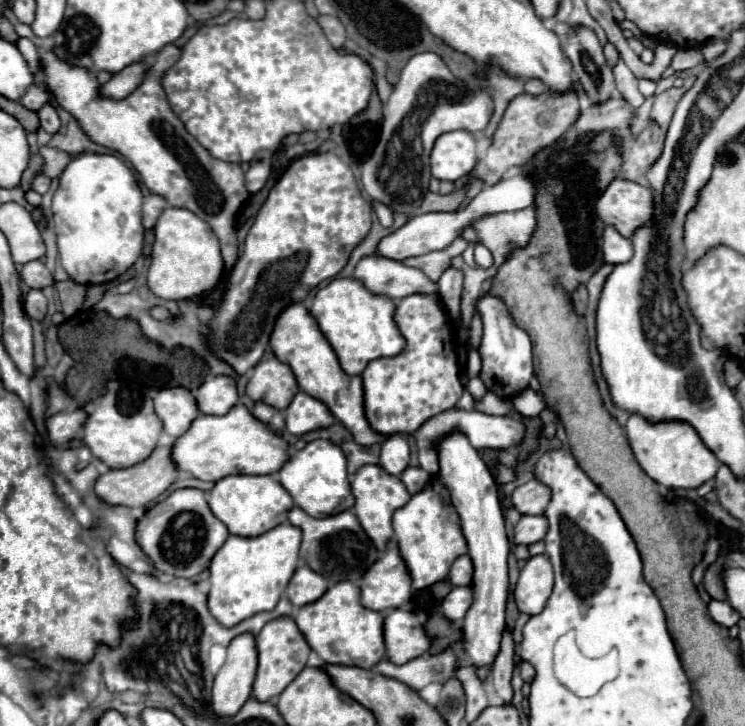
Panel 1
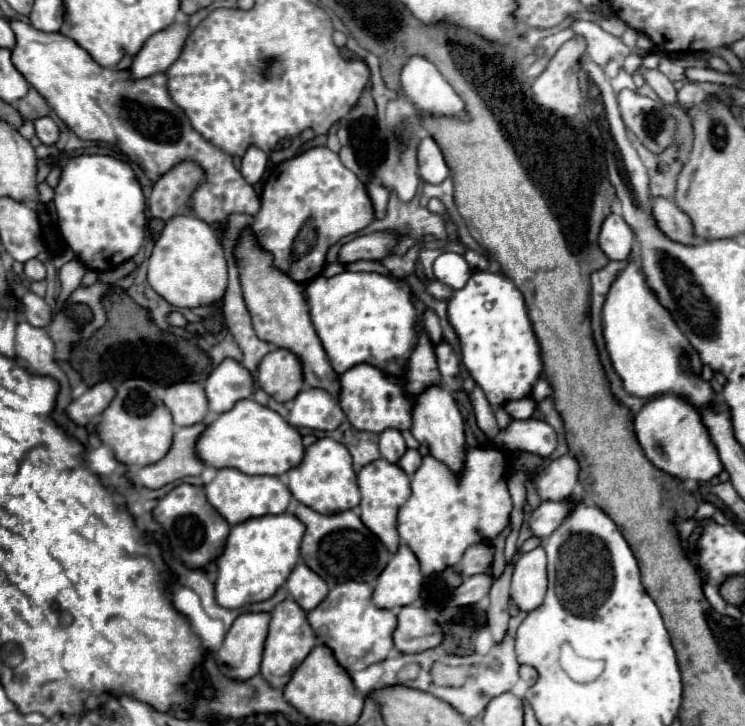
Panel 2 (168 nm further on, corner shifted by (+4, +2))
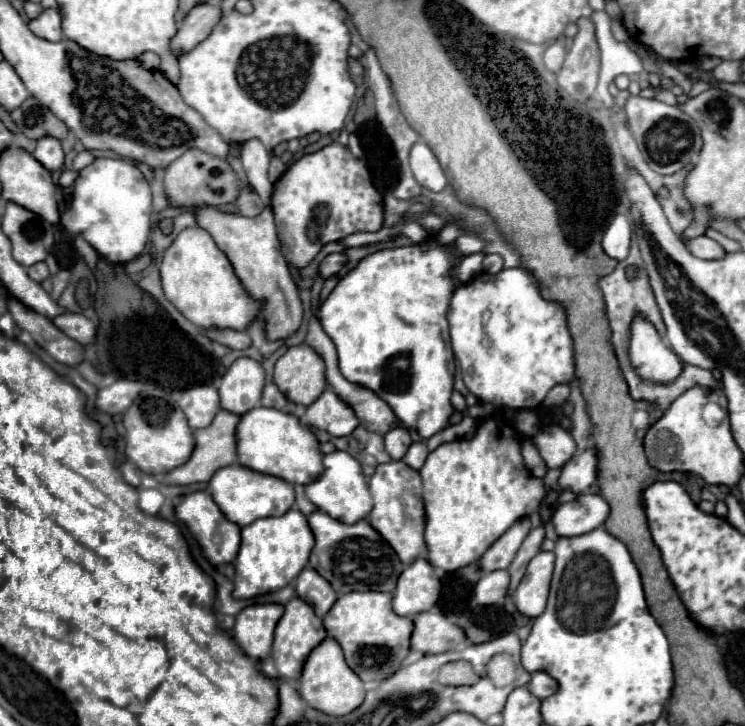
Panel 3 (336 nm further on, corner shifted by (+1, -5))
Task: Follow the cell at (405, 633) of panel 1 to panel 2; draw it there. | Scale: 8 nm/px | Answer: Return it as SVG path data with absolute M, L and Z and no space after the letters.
M403 606L397 612L397 626L393 630L393 646L403 654L417 654L439 646L443 630L429 618L421 606Z

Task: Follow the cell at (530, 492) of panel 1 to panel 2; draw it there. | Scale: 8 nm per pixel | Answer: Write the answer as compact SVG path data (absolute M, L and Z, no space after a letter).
M565 454L557 460L553 460L537 478L535 478L535 490L541 498L541 502L559 502L573 494L575 484L579 476L579 464L573 456Z

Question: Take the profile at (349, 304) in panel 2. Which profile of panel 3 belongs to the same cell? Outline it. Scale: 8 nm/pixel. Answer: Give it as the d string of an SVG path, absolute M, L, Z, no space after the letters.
M428 239L426 249L420 245L408 245L370 253L338 281L330 297L320 307L320 323L338 349L342 375L350 383L376 393L388 403L406 429L418 431L424 439L430 439L434 433L448 427L448 419L454 413L450 405L454 385L454 353L446 321L446 305L458 287L454 269L460 265L460 259L452 253L454 247L454 243L444 245L436 239Z

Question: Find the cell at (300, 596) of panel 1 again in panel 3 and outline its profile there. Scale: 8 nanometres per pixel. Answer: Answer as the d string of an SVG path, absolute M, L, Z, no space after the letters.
M306 567L298 575L296 593L300 599L304 599L314 607L318 617L324 617L338 599L338 595L332 591L332 585L322 575L312 571L312 567Z

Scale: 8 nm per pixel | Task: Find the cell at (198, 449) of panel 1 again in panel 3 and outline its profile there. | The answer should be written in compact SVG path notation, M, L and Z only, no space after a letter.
M256 407L248 413L242 415L238 427L236 427L236 437L238 437L238 463L260 471L268 473L274 477L280 477L288 483L300 483L308 485L312 479L320 477L320 443L316 435L304 427L296 415L284 415L282 411L276 409L266 409L266 407Z

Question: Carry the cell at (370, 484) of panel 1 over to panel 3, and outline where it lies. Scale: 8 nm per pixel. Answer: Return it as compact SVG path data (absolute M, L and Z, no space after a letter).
M388 461L376 467L376 473L370 477L370 493L374 495L374 509L368 515L368 521L380 535L392 545L404 565L410 565L412 559L418 559L426 553L424 547L424 499L422 499L422 479L420 473L408 467L404 461Z

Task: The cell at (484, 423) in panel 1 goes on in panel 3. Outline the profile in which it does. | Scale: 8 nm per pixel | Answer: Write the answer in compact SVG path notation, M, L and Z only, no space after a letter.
M558 425L542 427L534 435L534 445L550 469L564 467L564 463L568 463L578 449L572 435Z

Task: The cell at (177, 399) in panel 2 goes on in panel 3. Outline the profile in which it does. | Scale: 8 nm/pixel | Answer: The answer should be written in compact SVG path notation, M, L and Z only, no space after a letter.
M200 385L182 393L180 407L188 417L188 425L192 429L202 429L208 427L220 411L220 397L212 385Z

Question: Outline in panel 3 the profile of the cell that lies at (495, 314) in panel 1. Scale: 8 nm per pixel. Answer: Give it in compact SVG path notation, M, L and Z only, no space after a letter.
M512 267L512 269L502 269L494 275L490 273L482 273L480 277L476 277L474 281L470 283L464 283L460 285L456 291L454 291L454 297L450 301L450 309L448 309L448 325L450 325L450 339L452 339L452 349L454 349L454 355L460 363L460 371L462 371L462 379L464 379L464 385L468 387L468 391L472 395L476 395L480 401L484 403L492 403L494 407L498 409L536 409L542 405L542 401L546 399L548 391L558 385L558 383L570 383L574 379L574 341L572 341L572 335L568 331L568 323L566 323L566 309L562 303L558 301L548 301L542 297L540 293L540 287L538 287L538 281L534 277L532 271L524 269L524 267Z

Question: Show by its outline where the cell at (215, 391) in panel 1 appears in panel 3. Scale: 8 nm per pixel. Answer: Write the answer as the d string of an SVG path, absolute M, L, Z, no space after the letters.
M250 357L236 359L220 383L220 405L226 411L244 415L260 405L266 373L264 367Z

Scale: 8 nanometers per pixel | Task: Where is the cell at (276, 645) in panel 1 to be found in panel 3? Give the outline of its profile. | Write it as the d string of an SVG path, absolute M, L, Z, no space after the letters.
M294 597L286 603L286 611L280 617L276 631L274 631L274 645L272 645L272 661L278 669L278 673L282 677L290 677L290 679L298 679L304 667L306 657L310 655L310 651L320 645L326 639L326 631L324 631L324 623L320 617L316 617L316 613L312 611L312 607L308 603L304 603L300 597Z

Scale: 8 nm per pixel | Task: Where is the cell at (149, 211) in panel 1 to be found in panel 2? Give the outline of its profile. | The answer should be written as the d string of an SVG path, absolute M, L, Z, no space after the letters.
M181 162L169 170L153 184L153 194L149 198L151 216L169 220L179 214L189 204L189 198L201 180L203 172L193 162Z

